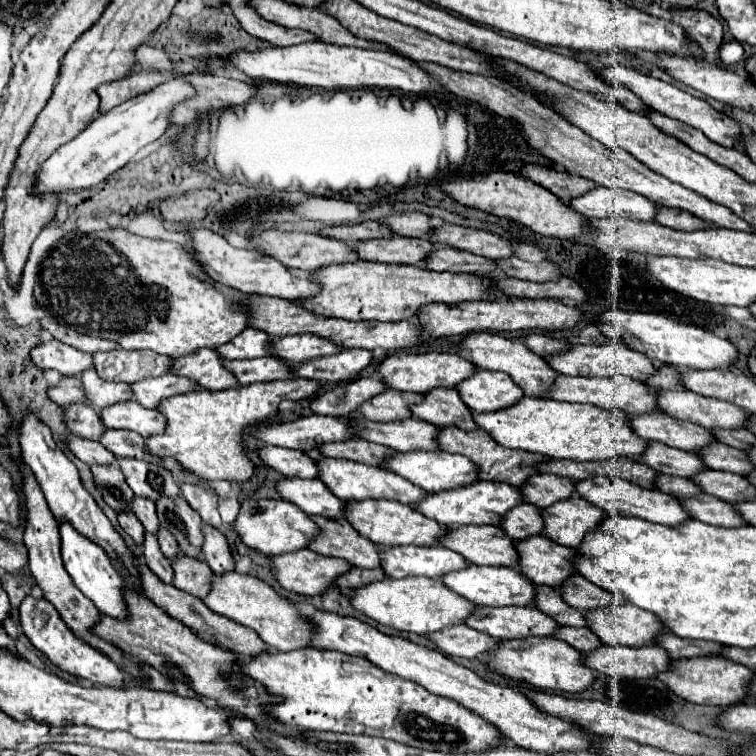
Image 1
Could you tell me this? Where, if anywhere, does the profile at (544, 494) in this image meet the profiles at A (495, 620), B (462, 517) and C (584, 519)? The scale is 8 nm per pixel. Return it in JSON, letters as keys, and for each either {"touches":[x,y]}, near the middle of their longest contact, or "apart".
{"A":"apart","B":{"touches":[523,494]},"C":{"touches":[559,500]}}

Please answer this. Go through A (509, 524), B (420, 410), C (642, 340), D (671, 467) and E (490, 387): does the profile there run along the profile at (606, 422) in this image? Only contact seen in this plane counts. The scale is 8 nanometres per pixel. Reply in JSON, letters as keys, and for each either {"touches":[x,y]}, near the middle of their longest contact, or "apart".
{"A":"apart","B":{"touches":[475,420]},"C":"apart","D":{"touches":[644,451]},"E":{"touches":[499,410]}}

